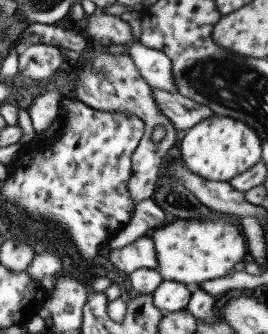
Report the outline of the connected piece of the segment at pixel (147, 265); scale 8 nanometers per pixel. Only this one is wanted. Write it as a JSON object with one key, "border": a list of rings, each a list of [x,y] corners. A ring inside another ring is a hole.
{"border":[[[144,236],[120,250],[109,250],[104,258],[126,275],[130,275],[134,270],[157,268],[157,257],[152,240]]]}

